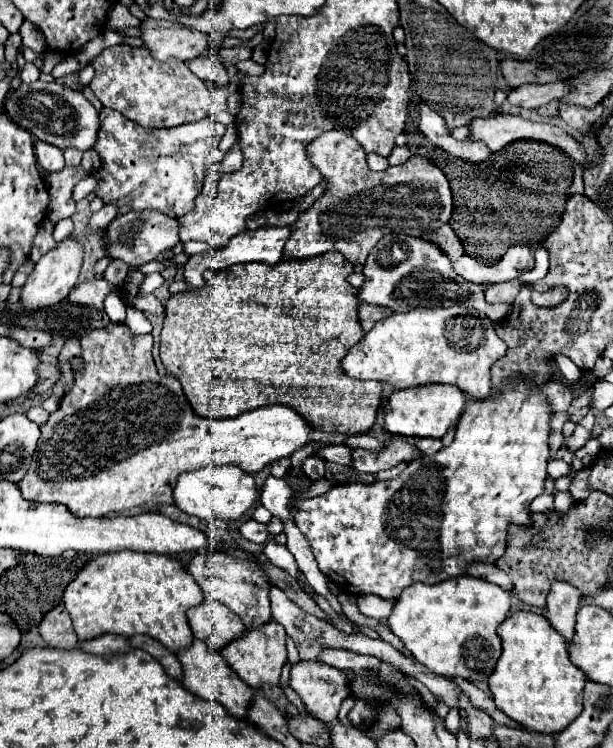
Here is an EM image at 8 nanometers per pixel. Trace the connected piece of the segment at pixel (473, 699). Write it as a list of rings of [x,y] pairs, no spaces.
[[[453,677],[453,681],[468,695],[471,704],[487,714],[499,725],[505,725],[513,729],[523,730],[523,727],[506,716],[496,708],[494,701],[484,691],[480,690],[473,682],[461,677]]]

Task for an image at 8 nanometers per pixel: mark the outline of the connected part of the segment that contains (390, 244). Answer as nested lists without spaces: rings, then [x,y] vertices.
[[[388,234],[370,252],[364,262],[364,284],[360,286],[360,300],[368,304],[388,306],[394,312],[410,312],[418,306],[472,306],[482,314],[494,316],[494,306],[484,300],[484,290],[458,276],[446,252],[438,244],[414,238],[408,234]]]

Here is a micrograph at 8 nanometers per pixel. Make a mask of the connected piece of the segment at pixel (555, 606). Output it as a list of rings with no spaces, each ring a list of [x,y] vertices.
[[[556,582],[548,594],[546,618],[550,620],[554,630],[566,638],[566,642],[572,640],[574,634],[574,614],[580,606],[580,598],[582,594],[574,586],[562,582]]]

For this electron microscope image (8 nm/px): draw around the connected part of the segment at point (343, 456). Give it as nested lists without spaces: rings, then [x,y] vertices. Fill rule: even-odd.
[[[344,444],[340,446],[326,446],[324,450],[318,452],[318,456],[324,456],[330,462],[342,464],[342,466],[352,466],[352,450]]]

